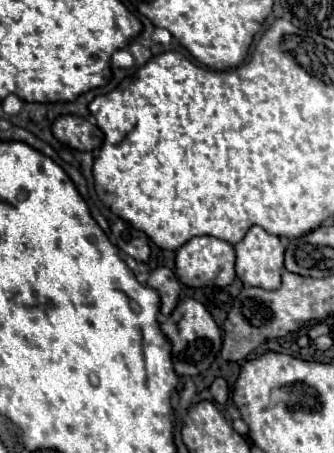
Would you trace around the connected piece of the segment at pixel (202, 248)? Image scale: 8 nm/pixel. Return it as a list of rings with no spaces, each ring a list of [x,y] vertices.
[[[192,237],[176,251],[176,275],[188,287],[226,287],[236,279],[234,247],[216,237]]]

